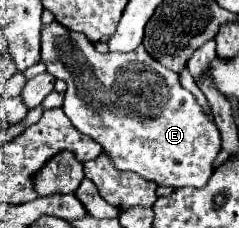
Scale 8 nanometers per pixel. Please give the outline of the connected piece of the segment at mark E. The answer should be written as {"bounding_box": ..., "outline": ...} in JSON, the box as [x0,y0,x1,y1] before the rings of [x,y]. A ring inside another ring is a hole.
{"bounding_box":[42,20,222,188],"outline":[[[54,20],[42,28],[42,62],[52,76],[62,78],[68,84],[62,106],[64,114],[70,118],[76,130],[96,140],[104,152],[108,152],[118,170],[136,172],[146,180],[154,180],[156,184],[170,188],[206,186],[214,170],[214,160],[222,150],[216,122],[196,102],[196,96],[182,88],[178,74],[148,56],[144,46],[138,46],[128,54],[100,54],[86,36],[62,28],[62,24],[56,24]]]}

